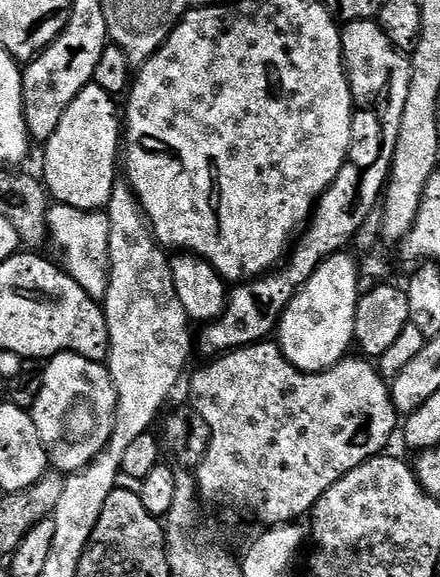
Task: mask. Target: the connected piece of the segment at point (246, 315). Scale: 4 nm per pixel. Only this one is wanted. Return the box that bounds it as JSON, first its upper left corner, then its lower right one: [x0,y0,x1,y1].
[201,19,412,354]

